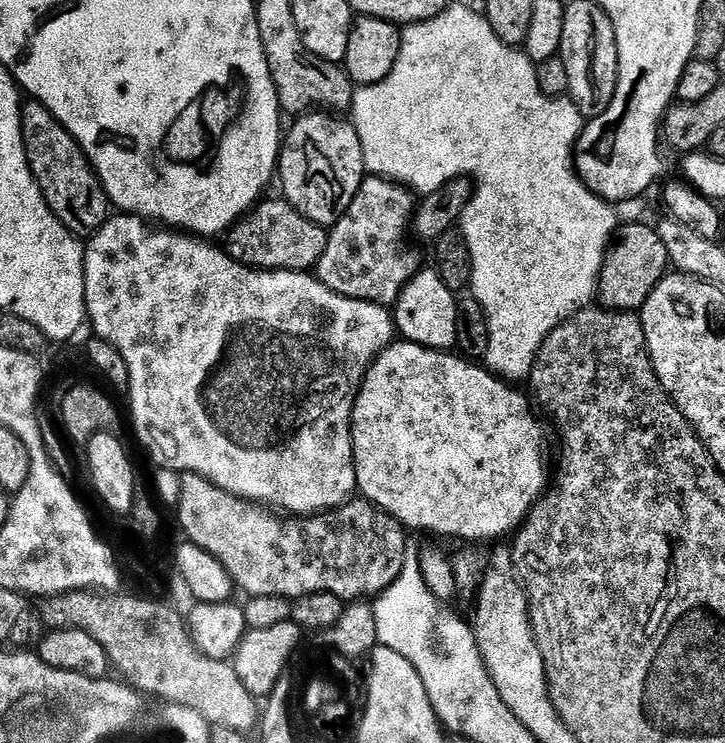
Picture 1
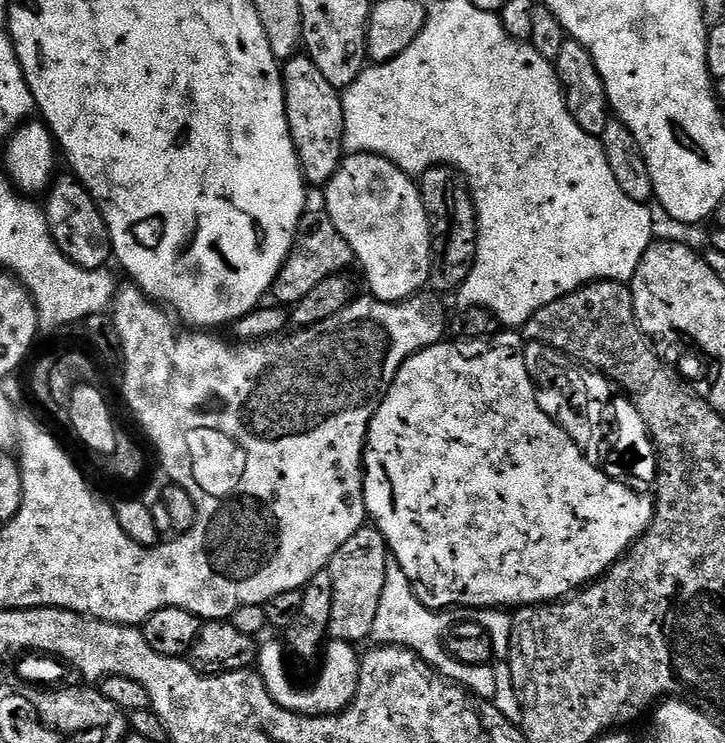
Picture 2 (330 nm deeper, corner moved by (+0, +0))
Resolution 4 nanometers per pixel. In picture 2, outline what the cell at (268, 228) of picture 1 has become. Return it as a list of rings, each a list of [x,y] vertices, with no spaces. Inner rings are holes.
[[[305,211],[303,218],[300,219],[290,254],[282,270],[278,270],[276,281],[272,283],[270,296],[271,299],[276,299],[273,301],[277,305],[297,304],[299,300],[306,298],[306,294],[310,294],[310,290],[314,290],[314,286],[319,286],[326,278],[339,276],[348,270],[348,267],[353,267],[354,257],[346,238],[338,234],[338,226],[334,226],[327,211],[319,211]]]

